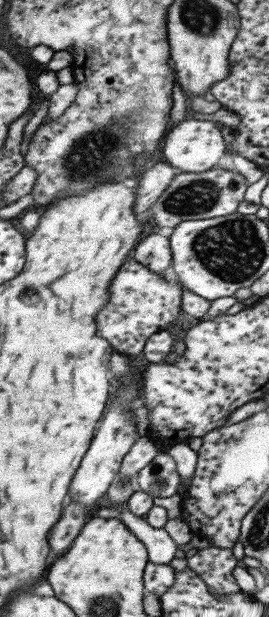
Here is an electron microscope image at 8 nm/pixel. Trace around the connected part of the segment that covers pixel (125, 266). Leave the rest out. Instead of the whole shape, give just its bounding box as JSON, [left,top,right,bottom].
[95,256,182,357]

